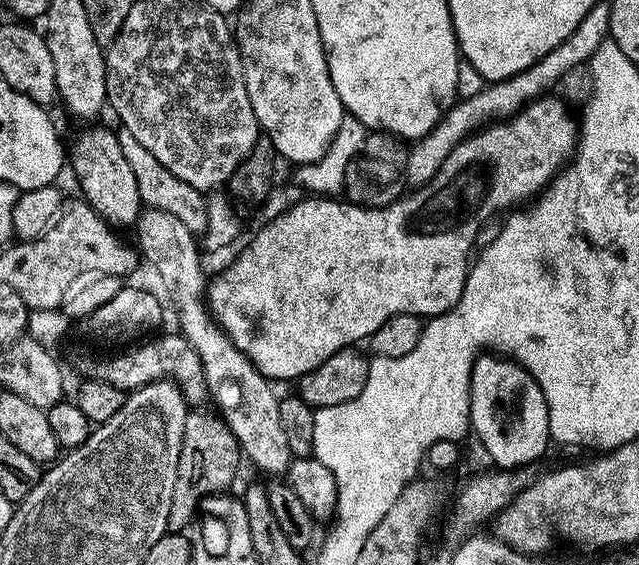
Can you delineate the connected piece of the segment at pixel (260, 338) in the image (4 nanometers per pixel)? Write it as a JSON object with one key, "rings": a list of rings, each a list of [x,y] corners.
{"rings":[[[553,97],[536,98],[534,102],[524,106],[512,118],[490,122],[489,125],[481,127],[480,130],[473,131],[468,138],[465,138],[454,148],[451,156],[447,156],[443,168],[439,168],[439,172],[435,172],[435,176],[427,185],[410,189],[404,196],[386,206],[356,206],[355,203],[348,200],[336,202],[338,199],[333,196],[305,196],[302,202],[295,203],[290,210],[285,210],[278,218],[271,219],[242,248],[241,255],[214,282],[212,279],[208,283],[207,305],[213,313],[213,317],[227,332],[227,336],[235,346],[249,357],[253,367],[263,377],[270,380],[278,380],[277,378],[300,380],[307,372],[319,368],[319,364],[323,364],[323,360],[335,356],[335,352],[364,343],[381,325],[387,324],[387,320],[391,320],[391,316],[399,316],[400,314],[418,316],[446,314],[461,299],[461,293],[465,287],[465,278],[469,275],[471,265],[469,253],[475,250],[476,234],[484,228],[486,223],[496,219],[495,216],[500,210],[505,210],[508,206],[514,205],[513,207],[516,207],[518,204],[528,203],[534,196],[540,195],[549,183],[569,165],[577,149],[579,141],[578,119],[575,114],[573,118],[572,112],[565,107],[563,99]]]}

